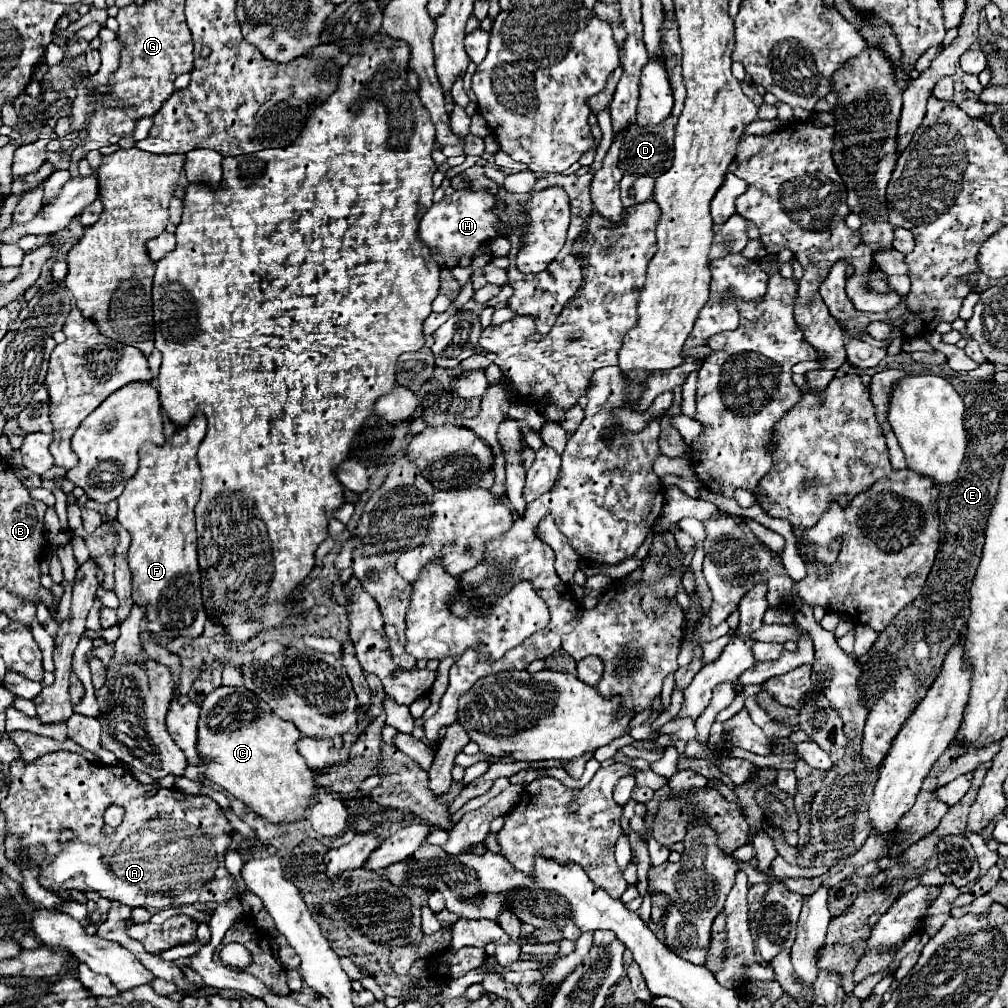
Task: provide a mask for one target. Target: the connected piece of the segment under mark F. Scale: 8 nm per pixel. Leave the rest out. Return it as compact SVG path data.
M196 413L192 421L178 429L164 445L146 443L140 447L140 467L136 475L126 483L126 489L118 497L118 523L130 533L132 543L128 549L128 565L132 571L132 599L136 605L146 607L146 625L154 635L164 637L190 637L196 639L204 631L206 613L200 599L200 569L196 555L196 527L194 507L200 497L202 473L196 459L198 445L206 435L206 417Z

